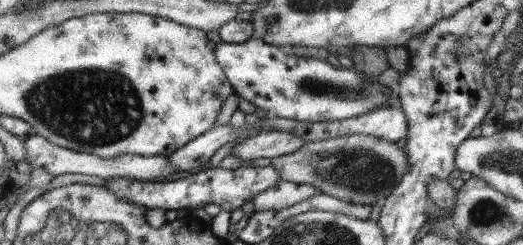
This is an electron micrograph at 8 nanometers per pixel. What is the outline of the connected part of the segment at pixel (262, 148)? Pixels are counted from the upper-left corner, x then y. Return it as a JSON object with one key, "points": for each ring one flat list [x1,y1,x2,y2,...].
{"points":[[262,129,253,136,246,137,242,142,230,149,228,154,237,156,238,161,256,161,264,158,274,158,298,150,308,140,290,131,278,129]]}

